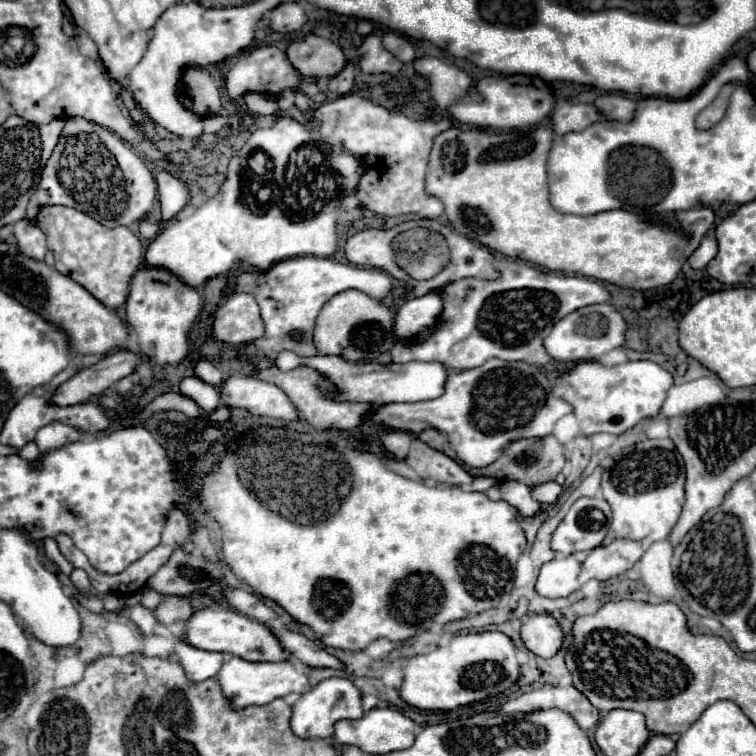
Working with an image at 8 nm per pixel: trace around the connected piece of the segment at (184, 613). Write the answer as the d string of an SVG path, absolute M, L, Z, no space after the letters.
M164 596L160 606L154 610L154 614L162 624L170 624L176 620L188 620L194 614L194 608L188 604L188 600L190 598Z

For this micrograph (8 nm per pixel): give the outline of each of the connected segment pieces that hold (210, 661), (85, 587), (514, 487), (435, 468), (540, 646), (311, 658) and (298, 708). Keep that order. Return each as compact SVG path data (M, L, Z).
M178 640L174 654L176 654L176 660L184 666L188 680L192 680L192 682L216 678L224 660L228 658L228 654L224 654L224 652L198 650L198 648L182 642L182 640Z
M74 568L72 574L70 574L70 580L72 580L72 584L74 584L82 594L90 594L90 592L92 592L92 586L90 586L90 580L88 580L86 572Z
M506 480L500 484L502 500L512 504L522 516L536 516L540 512L540 502L536 502L530 494L530 488L524 484L518 484L514 480Z
M418 438L412 440L410 452L404 458L404 464L408 468L412 468L422 480L432 478L436 482L448 482L448 484L454 484L454 486L466 486L466 484L472 484L472 480L474 480L452 458L430 448L428 444L424 444Z
M528 614L522 620L520 636L530 652L542 658L554 656L562 646L562 630L550 614Z
M270 628L270 632L278 638L282 648L290 652L290 656L298 658L306 666L318 666L318 668L342 668L342 662L316 646L312 640L308 640L300 632L290 632L288 628Z
M328 678L320 682L318 686L304 692L294 704L292 704L292 716L290 716L290 728L300 738L330 738L334 734L334 722L338 720L356 720L360 718L362 702L358 688L348 678Z

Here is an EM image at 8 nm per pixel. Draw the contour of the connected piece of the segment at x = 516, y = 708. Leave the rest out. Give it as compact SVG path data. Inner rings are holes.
M546 686L538 690L530 690L518 698L512 698L504 702L498 712L510 714L510 712L534 712L534 710L546 710L546 708L560 708L568 712L582 730L590 730L598 724L600 712L578 692L574 686Z

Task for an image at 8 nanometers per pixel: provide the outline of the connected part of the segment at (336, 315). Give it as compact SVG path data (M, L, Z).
M360 290L340 292L322 306L316 318L314 346L318 348L318 354L342 356L350 362L376 360L394 346L394 316L388 306Z

